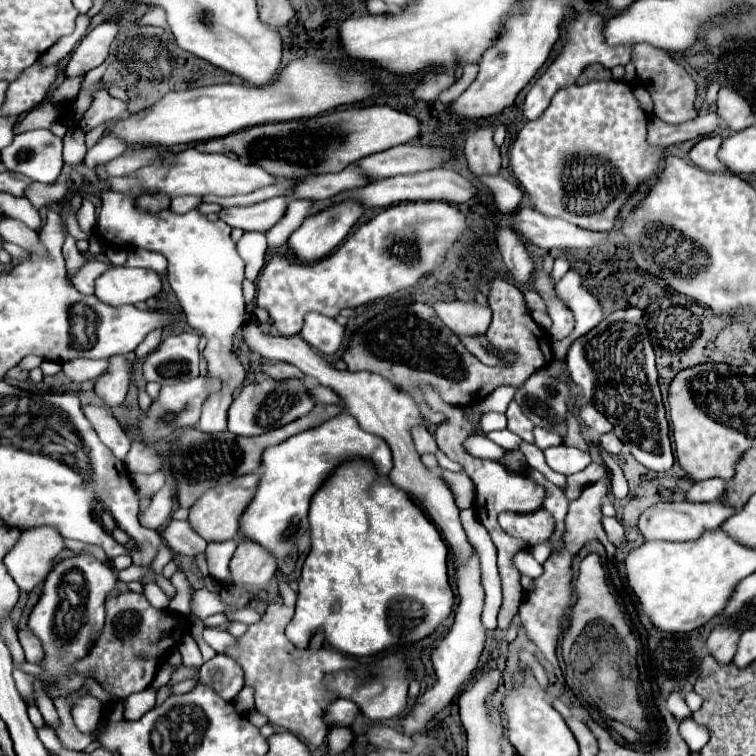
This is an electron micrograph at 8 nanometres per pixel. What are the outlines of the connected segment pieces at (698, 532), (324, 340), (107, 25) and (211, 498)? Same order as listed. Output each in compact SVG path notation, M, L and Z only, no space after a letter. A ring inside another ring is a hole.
M660 502L648 508L638 522L640 532L644 534L646 540L668 540L668 542L684 542L684 540L696 540L702 536L706 530L714 530L736 514L736 508L728 506L726 502Z
M310 312L310 314L306 314L300 336L318 352L334 354L340 350L340 346L344 342L346 328L340 326L334 318L322 316L318 312Z
M112 18L104 20L92 32L88 32L72 52L66 64L66 76L82 76L92 68L100 66L108 56L108 46L112 44L112 38L116 38L118 28L120 28L120 18Z
M246 474L246 476L240 476L240 478L224 484L224 486L212 486L212 490L206 490L202 494L202 498L192 506L188 522L208 542L222 542L222 540L236 538L240 514L244 514L248 502L252 502L258 482L260 482L258 474Z

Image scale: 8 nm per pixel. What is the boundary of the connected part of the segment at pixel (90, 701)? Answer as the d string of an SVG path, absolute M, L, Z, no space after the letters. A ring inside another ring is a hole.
M84 696L80 700L74 702L76 706L72 708L72 716L74 716L74 724L80 732L92 732L96 730L98 722L104 716L104 704L100 700L96 700L94 696Z

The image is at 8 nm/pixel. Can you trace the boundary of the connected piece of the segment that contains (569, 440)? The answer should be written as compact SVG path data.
M572 414L568 416L568 434L566 434L564 444L566 446L576 446L580 450L588 450L588 444L586 444L586 440L580 434L580 424L578 424L578 420Z

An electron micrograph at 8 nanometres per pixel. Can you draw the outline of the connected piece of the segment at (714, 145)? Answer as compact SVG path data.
M716 134L716 136L706 136L702 138L690 152L688 152L688 158L700 166L702 170L706 172L726 172L724 164L718 160L716 152L722 144L722 138Z

